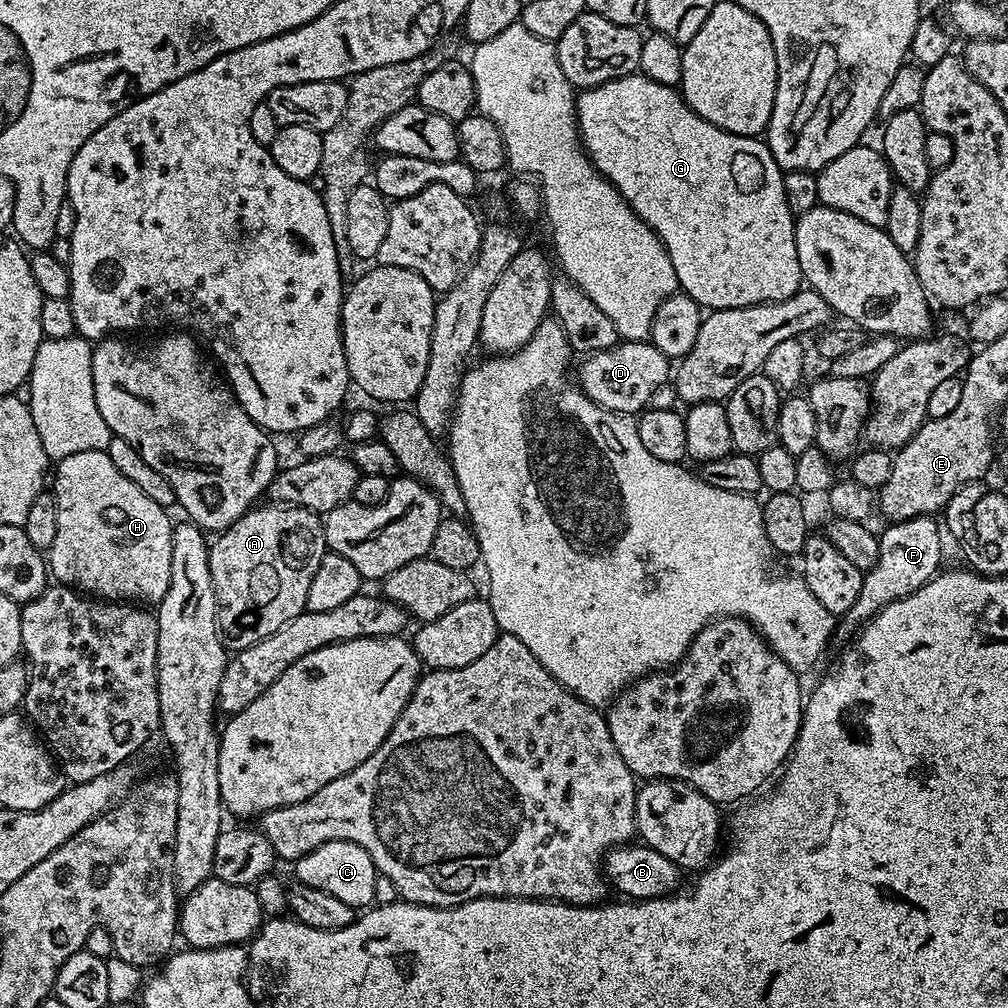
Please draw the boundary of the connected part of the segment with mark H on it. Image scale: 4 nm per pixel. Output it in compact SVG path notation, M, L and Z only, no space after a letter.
M107 452L70 454L70 458L59 461L55 468L54 495L58 506L58 534L54 534L54 542L46 552L46 563L50 569L51 579L55 583L71 586L81 593L91 594L96 598L107 598L112 602L135 602L140 606L159 605L163 601L164 595L168 593L170 574L172 573L172 530L174 524L173 521L168 521L169 513L166 509L158 506L158 502L152 501L151 498L146 498L146 494L142 494L142 490L138 490L138 486L134 486L134 482L130 482L130 478L126 478L126 474L122 474L122 470L118 470L118 466L114 466L114 462L110 462Z

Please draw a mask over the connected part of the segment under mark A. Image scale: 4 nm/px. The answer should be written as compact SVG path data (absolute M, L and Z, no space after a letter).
M295 506L260 507L253 507L225 532L219 533L208 550L208 565L216 591L216 619L224 647L228 650L239 650L254 646L254 642L262 642L262 638L274 634L274 630L290 622L290 618L305 611L306 590L310 590L314 570L318 570L318 562L322 562L326 551L324 522L317 513Z

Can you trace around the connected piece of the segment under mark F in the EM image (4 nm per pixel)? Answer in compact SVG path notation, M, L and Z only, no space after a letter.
M915 516L909 520L897 520L889 523L888 529L878 536L876 563L864 572L862 590L858 602L850 606L838 624L838 632L851 637L861 626L878 615L887 604L909 596L918 590L927 580L941 571L940 565L940 528L941 525L930 516Z

